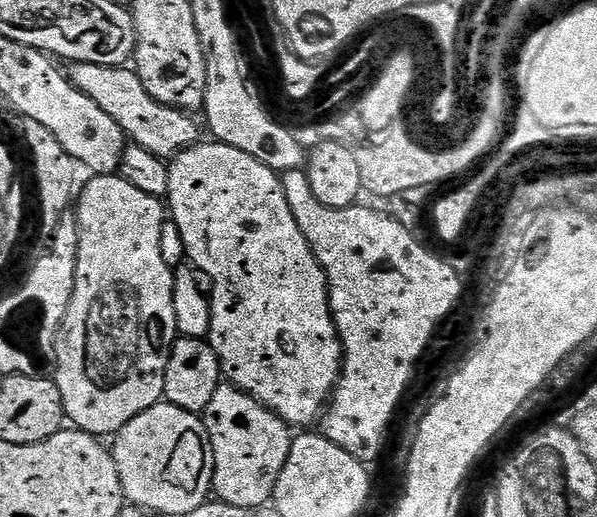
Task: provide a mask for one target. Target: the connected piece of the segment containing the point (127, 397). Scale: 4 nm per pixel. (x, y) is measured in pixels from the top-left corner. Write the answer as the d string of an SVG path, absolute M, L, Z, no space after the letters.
M117 173L93 175L90 180L86 187L84 184L80 188L75 199L79 257L71 301L57 331L55 382L59 397L63 397L66 420L76 430L113 437L127 421L165 399L167 361L179 338L173 300L175 271L163 261L159 249L159 237L167 221L166 204L156 195L135 189L131 181Z

